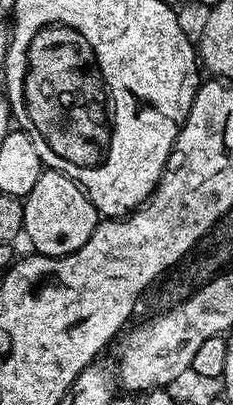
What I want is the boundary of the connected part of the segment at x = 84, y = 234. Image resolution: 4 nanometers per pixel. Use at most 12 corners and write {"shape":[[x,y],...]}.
{"shape":[[46,169],[22,201],[35,254],[80,251],[100,214],[76,182]]}

